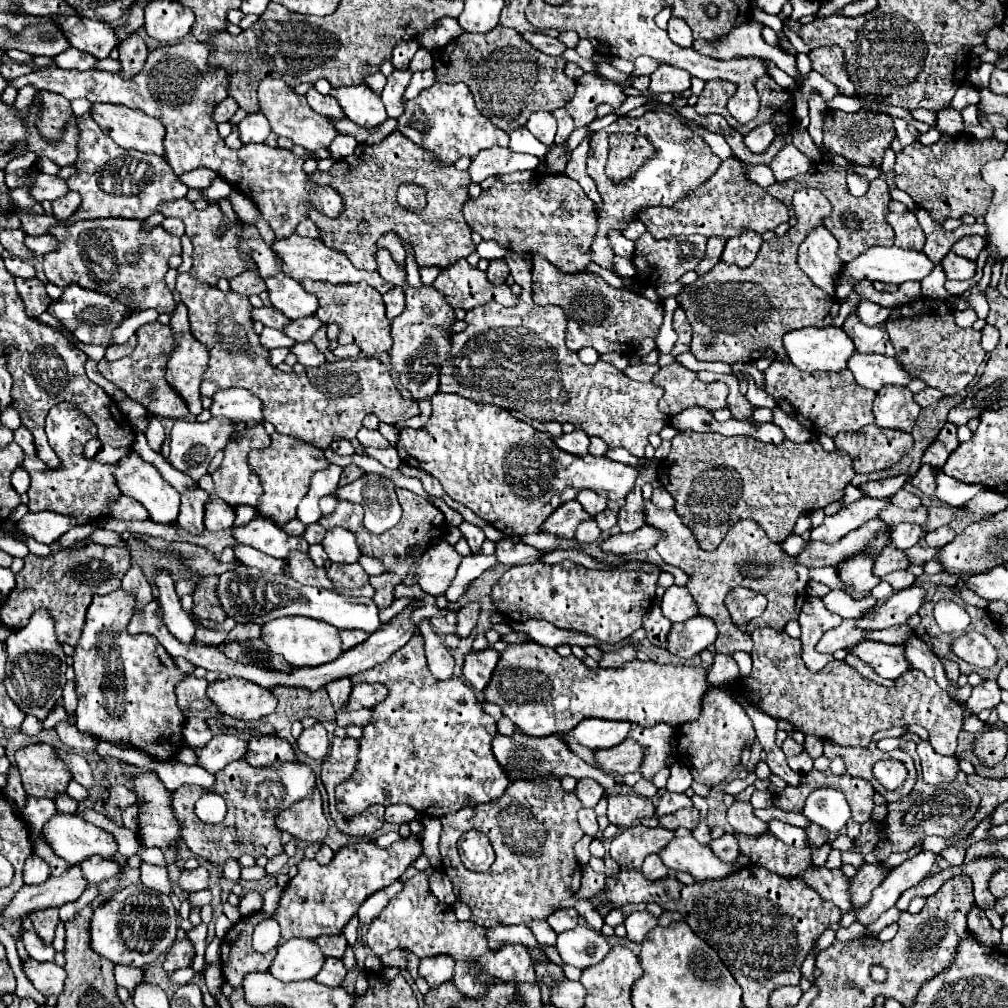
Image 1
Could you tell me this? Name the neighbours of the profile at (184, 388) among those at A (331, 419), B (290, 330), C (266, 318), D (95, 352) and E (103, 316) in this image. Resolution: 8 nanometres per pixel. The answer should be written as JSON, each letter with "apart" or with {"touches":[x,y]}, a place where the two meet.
{"A":{"touches":[198,342]},"B":"apart","C":"apart","D":"apart","E":"apart"}

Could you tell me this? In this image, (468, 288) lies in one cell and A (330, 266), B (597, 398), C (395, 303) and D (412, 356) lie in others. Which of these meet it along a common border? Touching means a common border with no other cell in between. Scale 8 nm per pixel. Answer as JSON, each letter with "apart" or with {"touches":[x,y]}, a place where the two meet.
{"A":"apart","B":{"touches":[475,307]},"C":"apart","D":{"touches":[442,297]}}

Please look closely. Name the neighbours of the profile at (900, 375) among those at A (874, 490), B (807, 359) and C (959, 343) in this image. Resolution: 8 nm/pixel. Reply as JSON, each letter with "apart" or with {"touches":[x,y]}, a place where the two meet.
{"A":"apart","B":{"touches":[849,358]},"C":{"touches":[902,367]}}

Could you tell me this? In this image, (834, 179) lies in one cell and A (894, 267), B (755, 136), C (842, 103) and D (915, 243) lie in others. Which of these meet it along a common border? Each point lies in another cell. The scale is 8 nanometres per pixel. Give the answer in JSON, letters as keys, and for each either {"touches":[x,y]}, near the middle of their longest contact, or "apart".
{"A":{"touches":[867,249]},"B":"apart","C":"apart","D":{"touches":[891,227]}}

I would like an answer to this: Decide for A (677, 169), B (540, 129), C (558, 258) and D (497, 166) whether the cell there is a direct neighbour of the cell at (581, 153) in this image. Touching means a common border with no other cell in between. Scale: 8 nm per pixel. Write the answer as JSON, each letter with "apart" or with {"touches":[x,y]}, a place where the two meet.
{"A":{"touches":[589,175]},"B":"apart","C":{"touches":[581,187]},"D":"apart"}

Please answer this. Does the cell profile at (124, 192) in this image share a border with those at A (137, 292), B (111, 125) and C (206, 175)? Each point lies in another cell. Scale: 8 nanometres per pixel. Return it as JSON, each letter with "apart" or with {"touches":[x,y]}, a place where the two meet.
{"A":{"touches":[106,217]},"B":{"touches":[117,143]},"C":{"touches":[182,182]}}

